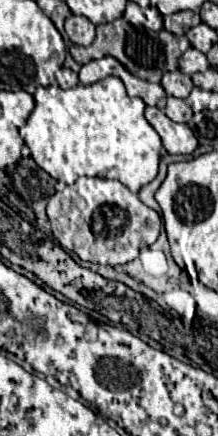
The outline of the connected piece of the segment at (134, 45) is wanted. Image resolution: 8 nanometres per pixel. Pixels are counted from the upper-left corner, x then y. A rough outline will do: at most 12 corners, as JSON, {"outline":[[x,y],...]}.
{"outline":[[125,18],[97,26],[79,64],[113,56],[131,74],[159,82],[190,47],[185,35],[141,32]]}

